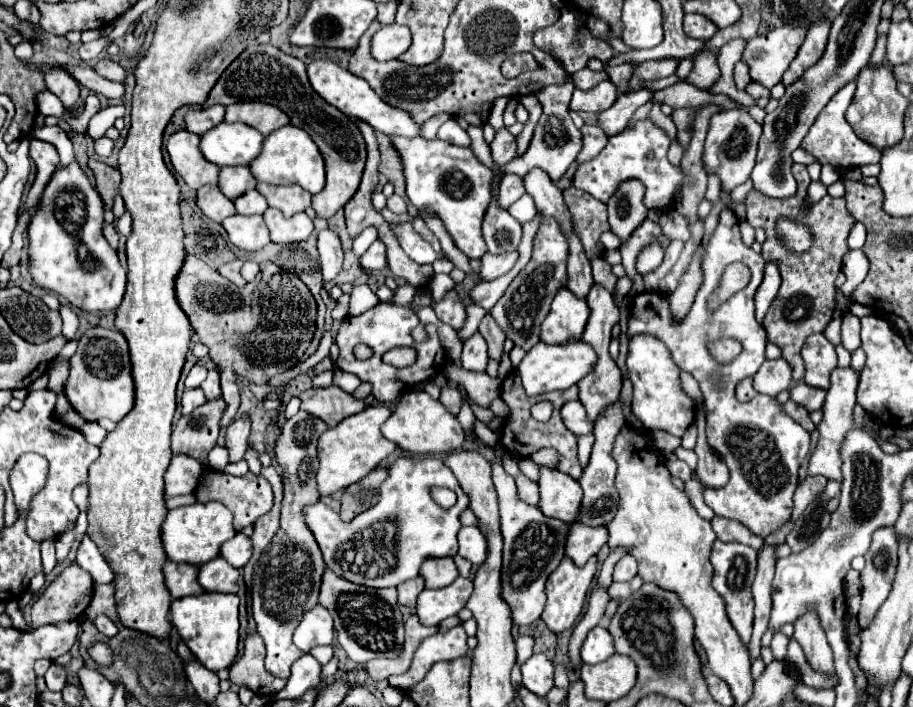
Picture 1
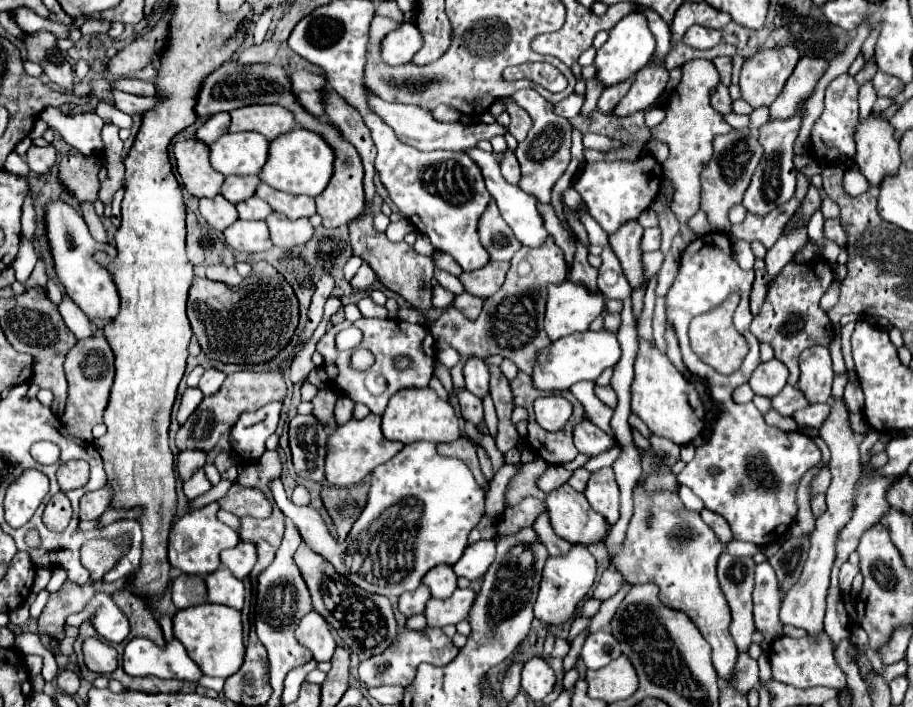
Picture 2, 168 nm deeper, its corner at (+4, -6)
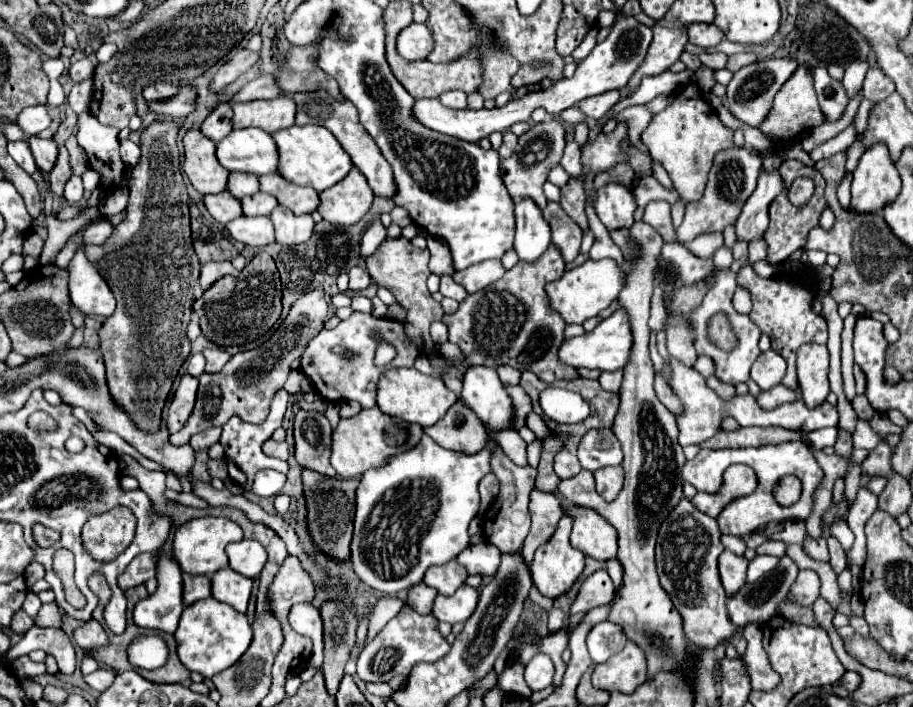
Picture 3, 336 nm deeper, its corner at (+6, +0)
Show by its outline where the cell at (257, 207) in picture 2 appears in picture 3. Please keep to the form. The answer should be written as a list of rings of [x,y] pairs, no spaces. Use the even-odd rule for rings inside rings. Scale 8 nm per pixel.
[[[256,192],[252,196],[242,198],[242,210],[246,216],[268,216],[278,202],[270,194]]]

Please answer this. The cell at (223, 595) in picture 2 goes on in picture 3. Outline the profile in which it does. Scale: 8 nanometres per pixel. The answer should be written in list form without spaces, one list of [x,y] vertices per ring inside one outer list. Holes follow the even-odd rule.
[[[222,568],[212,576],[212,596],[234,606],[238,612],[246,612],[250,590],[252,580],[234,572],[232,568]]]

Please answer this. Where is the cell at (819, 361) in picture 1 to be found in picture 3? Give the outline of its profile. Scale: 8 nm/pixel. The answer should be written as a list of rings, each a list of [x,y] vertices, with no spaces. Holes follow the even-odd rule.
[[[804,344],[798,350],[798,380],[802,400],[816,408],[830,392],[828,384],[828,348],[820,344]]]

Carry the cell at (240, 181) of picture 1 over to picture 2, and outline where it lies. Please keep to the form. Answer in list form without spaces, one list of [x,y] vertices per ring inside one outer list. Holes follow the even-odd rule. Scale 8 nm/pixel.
[[[228,176],[222,184],[222,196],[228,202],[238,204],[238,202],[254,196],[258,182],[260,182],[258,176]]]

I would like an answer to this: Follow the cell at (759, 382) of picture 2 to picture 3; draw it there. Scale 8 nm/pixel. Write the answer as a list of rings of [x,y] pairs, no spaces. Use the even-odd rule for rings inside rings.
[[[768,350],[768,352],[762,352],[758,360],[752,364],[750,378],[762,390],[770,390],[776,384],[780,384],[780,380],[784,378],[784,372],[786,372],[786,360],[778,352]]]

